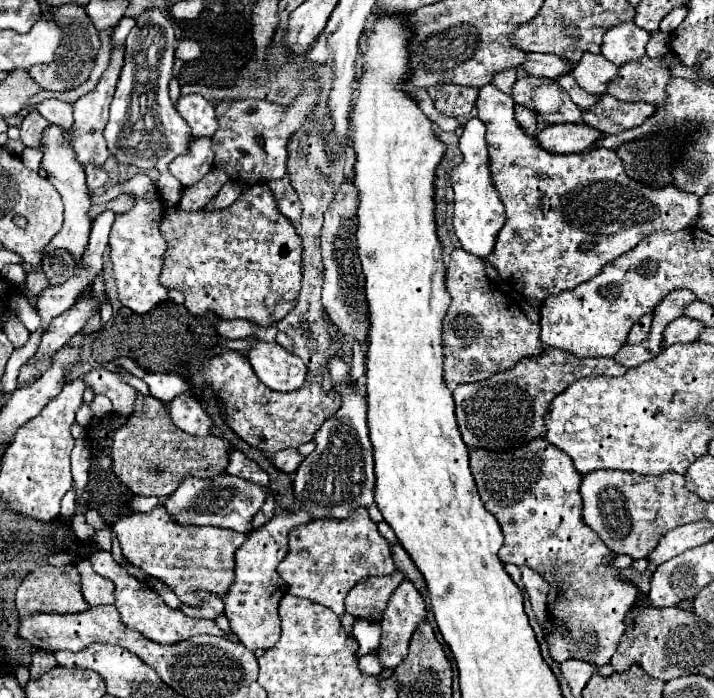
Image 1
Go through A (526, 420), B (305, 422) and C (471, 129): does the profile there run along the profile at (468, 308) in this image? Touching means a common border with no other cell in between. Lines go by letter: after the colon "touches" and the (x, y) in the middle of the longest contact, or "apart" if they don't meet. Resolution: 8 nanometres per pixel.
A: touches (496, 372)
B: apart
C: touches (472, 253)

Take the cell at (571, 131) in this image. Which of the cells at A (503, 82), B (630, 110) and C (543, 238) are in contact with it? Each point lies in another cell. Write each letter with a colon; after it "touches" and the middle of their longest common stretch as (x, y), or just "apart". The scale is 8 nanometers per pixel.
A: apart
B: touches (594, 127)
C: touches (554, 152)

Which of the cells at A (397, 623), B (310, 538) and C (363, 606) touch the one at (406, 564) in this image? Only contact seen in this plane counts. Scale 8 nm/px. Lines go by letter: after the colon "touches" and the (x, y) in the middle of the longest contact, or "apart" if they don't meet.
A: touches (414, 585)
B: touches (391, 557)
C: touches (401, 572)

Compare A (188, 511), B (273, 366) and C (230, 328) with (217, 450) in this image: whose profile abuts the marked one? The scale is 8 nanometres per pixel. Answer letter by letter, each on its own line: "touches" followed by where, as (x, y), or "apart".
A: touches (192, 476)
B: apart
C: apart

